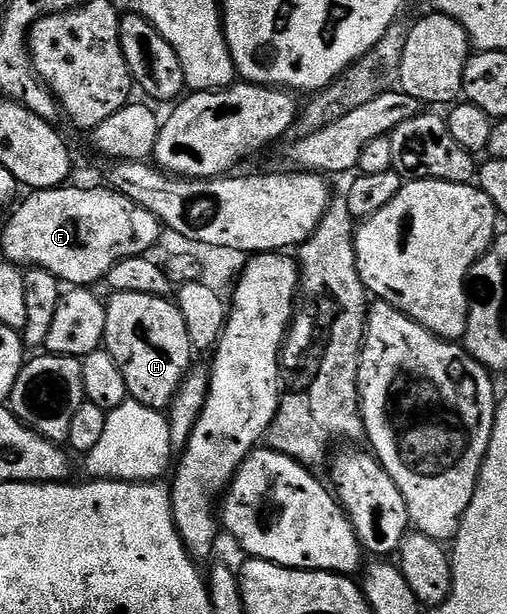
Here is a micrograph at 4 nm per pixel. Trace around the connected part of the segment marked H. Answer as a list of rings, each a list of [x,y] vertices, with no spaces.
[[[116,292],[110,298],[112,300],[106,301],[107,317],[103,344],[106,352],[113,358],[113,362],[117,362],[117,370],[121,370],[121,378],[125,378],[128,397],[147,407],[158,410],[170,409],[173,398],[179,392],[181,382],[193,367],[191,361],[193,349],[189,342],[189,330],[185,330],[185,318],[181,314],[178,303],[162,296],[132,292]]]

